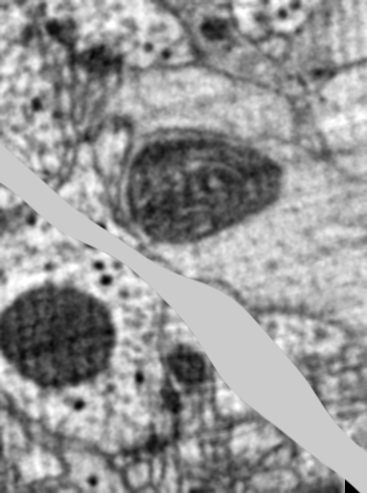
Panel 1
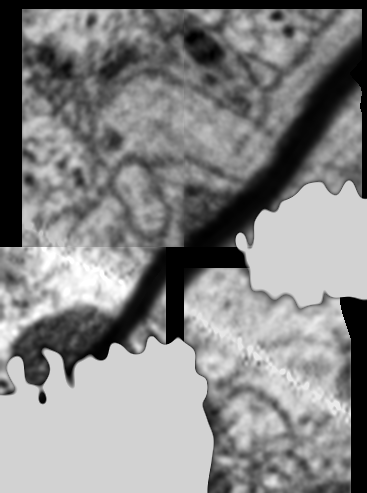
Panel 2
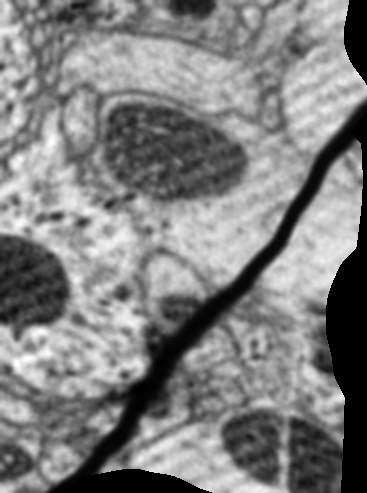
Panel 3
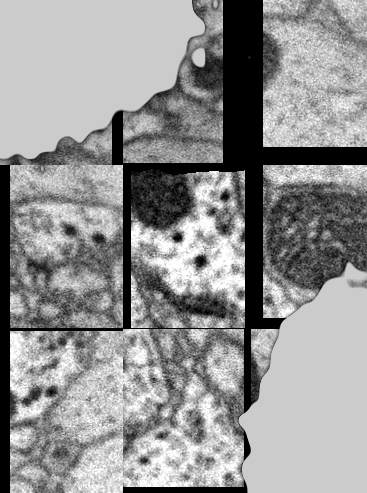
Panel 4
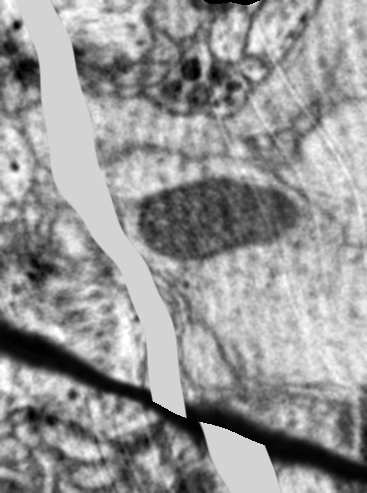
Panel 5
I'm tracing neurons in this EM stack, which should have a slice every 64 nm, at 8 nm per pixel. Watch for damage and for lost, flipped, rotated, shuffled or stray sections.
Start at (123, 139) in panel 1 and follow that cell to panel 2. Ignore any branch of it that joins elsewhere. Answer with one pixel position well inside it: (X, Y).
(134, 185)

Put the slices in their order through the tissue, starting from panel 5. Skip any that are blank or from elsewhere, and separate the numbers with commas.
5, 2, 3, 1, 4

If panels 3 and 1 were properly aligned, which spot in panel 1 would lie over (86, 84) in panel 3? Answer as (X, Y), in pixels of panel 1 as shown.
(116, 125)

